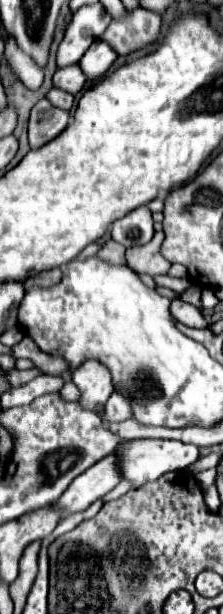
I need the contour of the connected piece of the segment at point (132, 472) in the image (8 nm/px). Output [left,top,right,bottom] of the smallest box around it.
[114,438,198,490]

